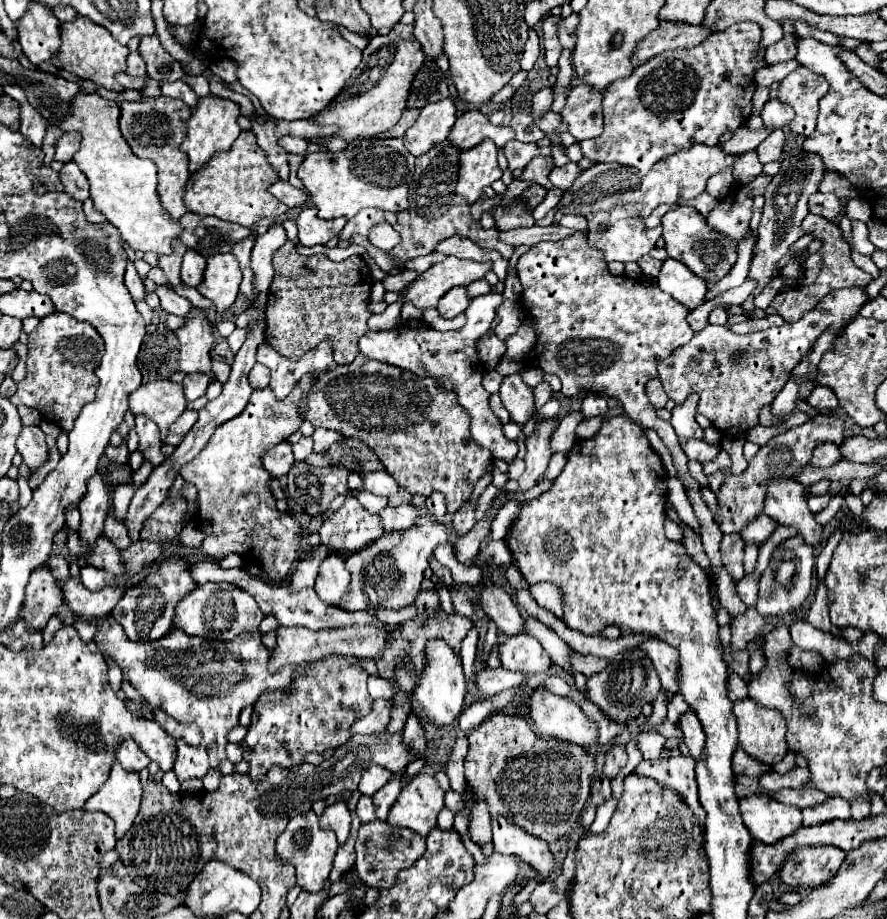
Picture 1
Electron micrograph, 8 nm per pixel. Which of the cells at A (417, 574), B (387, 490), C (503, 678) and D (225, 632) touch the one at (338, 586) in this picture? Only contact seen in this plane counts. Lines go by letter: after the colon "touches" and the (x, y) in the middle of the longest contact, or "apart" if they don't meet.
A: touches (349, 581)
B: apart
C: apart
D: apart

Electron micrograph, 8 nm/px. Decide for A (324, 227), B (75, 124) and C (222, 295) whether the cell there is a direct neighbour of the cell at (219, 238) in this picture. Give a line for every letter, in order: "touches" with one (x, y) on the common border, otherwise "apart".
A: apart
B: touches (182, 229)
C: touches (218, 254)

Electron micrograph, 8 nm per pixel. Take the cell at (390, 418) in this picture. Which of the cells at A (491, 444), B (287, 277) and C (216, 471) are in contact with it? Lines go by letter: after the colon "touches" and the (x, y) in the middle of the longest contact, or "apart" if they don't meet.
A: touches (445, 390)
B: touches (310, 350)
C: touches (292, 390)

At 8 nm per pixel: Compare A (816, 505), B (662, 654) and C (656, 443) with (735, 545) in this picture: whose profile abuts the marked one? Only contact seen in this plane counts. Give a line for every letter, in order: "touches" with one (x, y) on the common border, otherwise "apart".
A: apart
B: apart
C: apart

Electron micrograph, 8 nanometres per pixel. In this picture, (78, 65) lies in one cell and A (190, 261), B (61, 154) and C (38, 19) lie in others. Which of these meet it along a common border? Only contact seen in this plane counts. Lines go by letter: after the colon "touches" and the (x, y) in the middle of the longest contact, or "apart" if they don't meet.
A: apart
B: apart
C: touches (60, 44)

